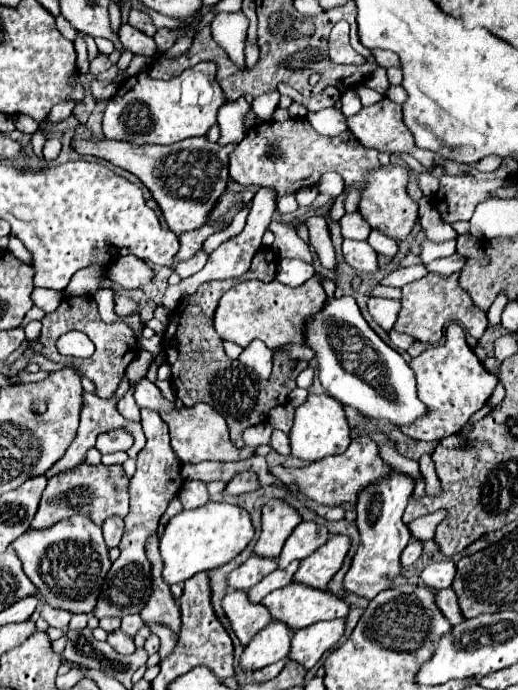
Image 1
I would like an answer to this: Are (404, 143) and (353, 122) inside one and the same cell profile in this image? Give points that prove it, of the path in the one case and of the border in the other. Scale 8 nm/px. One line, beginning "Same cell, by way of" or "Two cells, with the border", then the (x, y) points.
Same cell, by way of (401, 138), (369, 122)

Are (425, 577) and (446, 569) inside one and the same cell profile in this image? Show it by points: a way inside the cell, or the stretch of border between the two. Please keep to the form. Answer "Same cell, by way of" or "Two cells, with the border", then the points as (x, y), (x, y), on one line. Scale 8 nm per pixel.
Same cell, by way of (435, 576)

